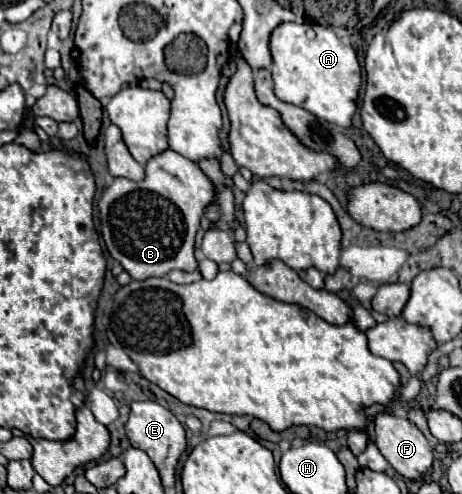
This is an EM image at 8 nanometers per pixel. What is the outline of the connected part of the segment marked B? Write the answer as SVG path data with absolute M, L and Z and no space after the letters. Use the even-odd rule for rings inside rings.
M166 149L164 153L158 153L146 163L144 181L134 183L128 179L114 179L114 183L102 193L100 221L106 249L112 259L116 259L124 267L124 271L136 281L144 281L148 277L164 277L172 269L192 273L198 269L198 261L194 257L194 239L200 229L204 209L208 205L214 205L216 199L216 187L212 185L210 177L194 161L182 157L172 149Z

